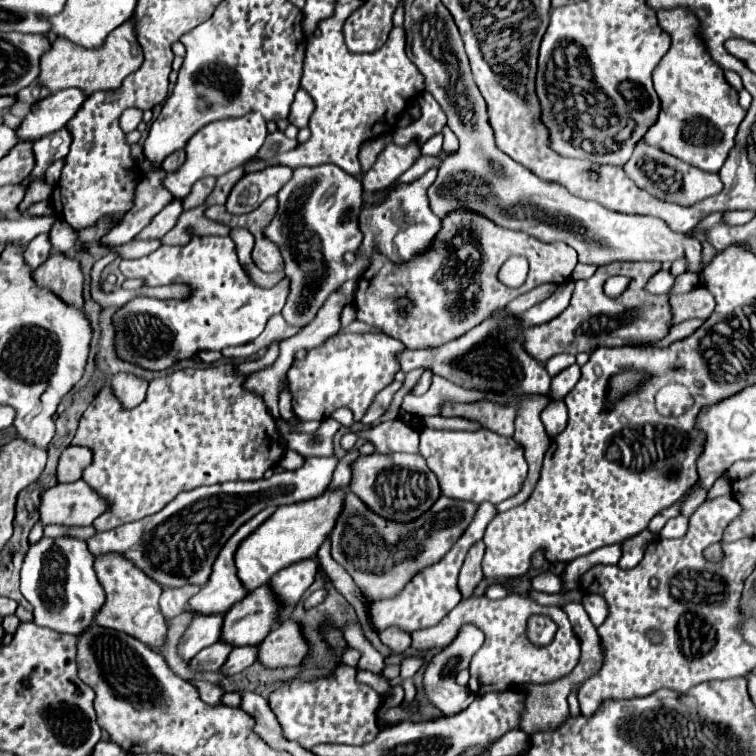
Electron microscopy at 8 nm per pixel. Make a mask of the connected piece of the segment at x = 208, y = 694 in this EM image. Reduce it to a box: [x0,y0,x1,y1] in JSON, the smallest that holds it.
[194,682,224,706]

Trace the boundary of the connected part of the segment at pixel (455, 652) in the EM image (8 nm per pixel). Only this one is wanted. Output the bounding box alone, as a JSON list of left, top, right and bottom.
[424,626,484,714]

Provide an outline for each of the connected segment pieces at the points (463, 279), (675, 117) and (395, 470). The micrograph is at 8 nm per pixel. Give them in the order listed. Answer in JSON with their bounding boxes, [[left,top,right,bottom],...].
[[356,212,576,348],[642,10,746,172],[350,454,440,520]]

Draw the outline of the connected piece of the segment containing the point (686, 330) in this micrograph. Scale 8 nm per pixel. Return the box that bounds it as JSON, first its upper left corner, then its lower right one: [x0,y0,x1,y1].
[646,320,704,346]

